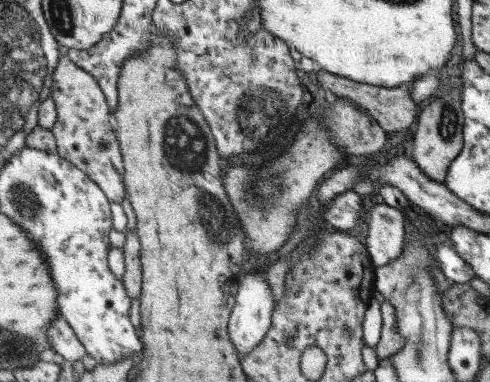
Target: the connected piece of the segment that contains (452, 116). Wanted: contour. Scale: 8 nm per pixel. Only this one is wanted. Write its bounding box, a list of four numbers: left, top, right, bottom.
[411,87,464,183]

